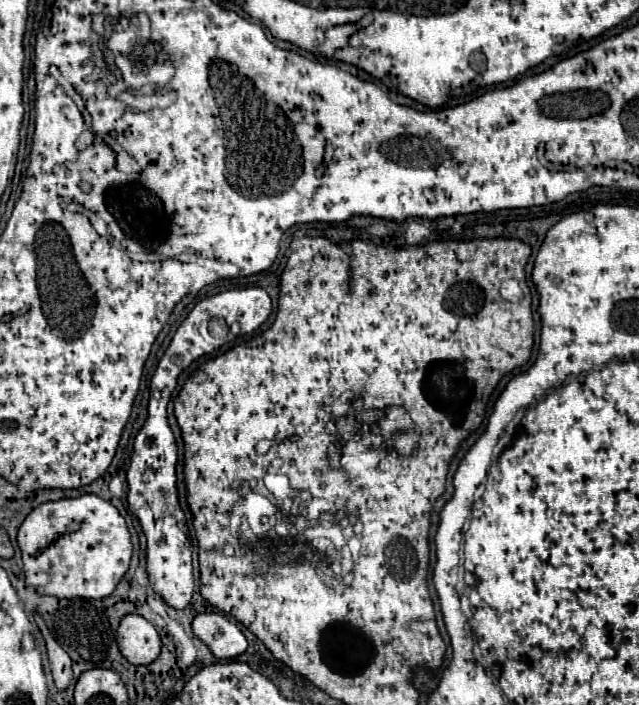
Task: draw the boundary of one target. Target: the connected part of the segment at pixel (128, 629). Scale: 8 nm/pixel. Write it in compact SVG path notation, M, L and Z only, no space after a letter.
M125 615L117 629L117 645L133 665L149 665L159 657L161 639L155 627L141 615Z

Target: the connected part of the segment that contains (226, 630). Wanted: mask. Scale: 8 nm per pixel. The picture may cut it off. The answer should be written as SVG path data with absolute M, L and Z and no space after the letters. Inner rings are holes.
M201 613L193 619L193 633L217 659L233 659L247 649L241 629L221 613Z

